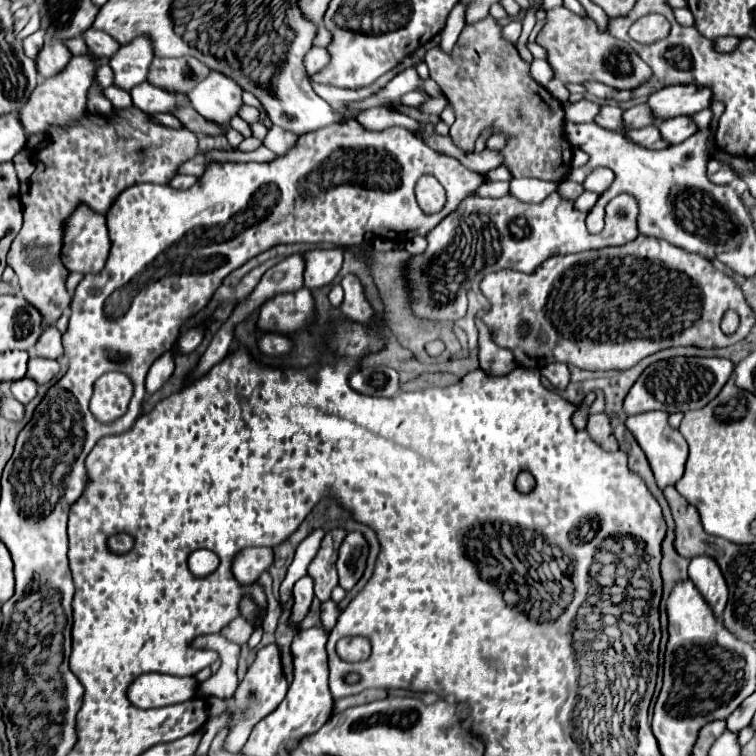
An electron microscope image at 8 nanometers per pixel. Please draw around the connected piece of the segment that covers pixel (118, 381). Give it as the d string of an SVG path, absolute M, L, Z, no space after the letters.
M106 373L96 381L90 399L90 411L102 423L122 417L133 395L133 384L126 375Z

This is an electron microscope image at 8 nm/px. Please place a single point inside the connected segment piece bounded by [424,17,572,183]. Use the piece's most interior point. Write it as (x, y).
(489, 85)

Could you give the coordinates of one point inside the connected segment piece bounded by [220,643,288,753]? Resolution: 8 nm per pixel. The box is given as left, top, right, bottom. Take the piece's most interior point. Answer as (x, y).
(265, 685)

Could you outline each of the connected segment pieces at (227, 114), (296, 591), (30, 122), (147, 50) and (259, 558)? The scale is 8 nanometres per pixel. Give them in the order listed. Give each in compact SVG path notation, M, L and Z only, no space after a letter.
M210 71L210 75L188 93L188 99L202 117L228 125L230 117L236 115L242 105L242 89L224 73Z
M308 574L296 582L294 589L292 589L292 595L294 595L294 609L292 609L290 623L296 627L302 619L302 615L308 611L312 599L314 599L313 580Z
M72 57L70 65L66 65L66 69L62 69L62 73L48 77L48 79L40 79L36 89L32 91L28 103L20 109L20 121L22 121L22 127L26 127L26 137L42 133L52 123L64 125L70 119L76 119L78 115L82 115L86 111L88 87L92 85L94 73L98 71L100 65L102 65L102 61L94 59L94 57Z
M136 37L134 41L122 45L118 53L110 59L114 69L114 85L130 91L134 85L146 81L150 61L154 59L150 37Z
M250 547L234 557L234 577L240 583L254 583L262 571L266 571L274 561L274 551L270 547Z

